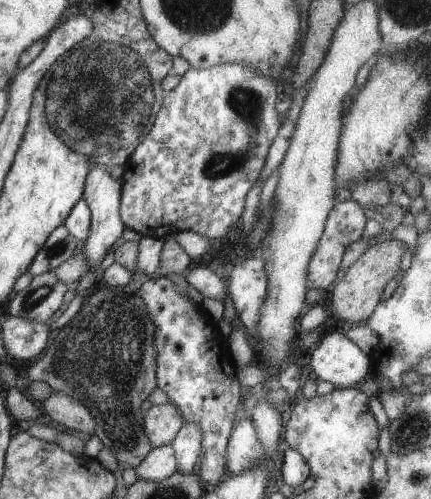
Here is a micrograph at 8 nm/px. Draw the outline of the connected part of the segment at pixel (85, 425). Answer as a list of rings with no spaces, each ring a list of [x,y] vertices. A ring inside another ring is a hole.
[[[61,391],[51,392],[45,400],[36,403],[37,411],[47,414],[53,422],[83,432],[87,436],[93,435],[95,420],[91,412],[81,402]]]

